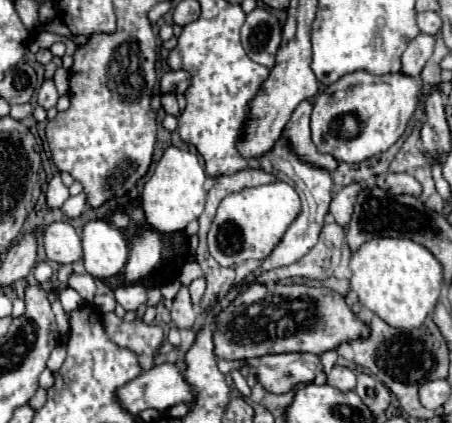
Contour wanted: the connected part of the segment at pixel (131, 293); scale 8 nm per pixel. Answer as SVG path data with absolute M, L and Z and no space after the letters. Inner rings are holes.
M125 284L115 290L115 300L127 310L135 312L147 300L147 288L143 284Z

